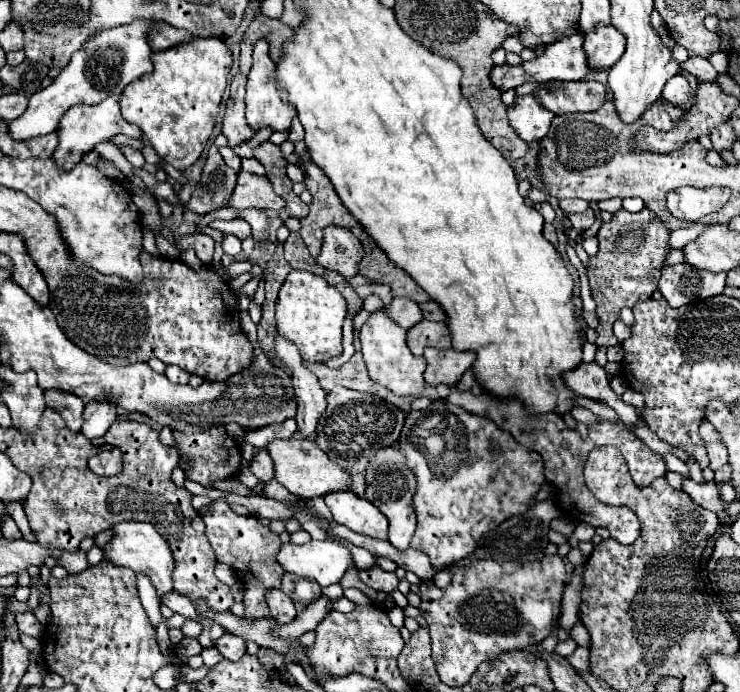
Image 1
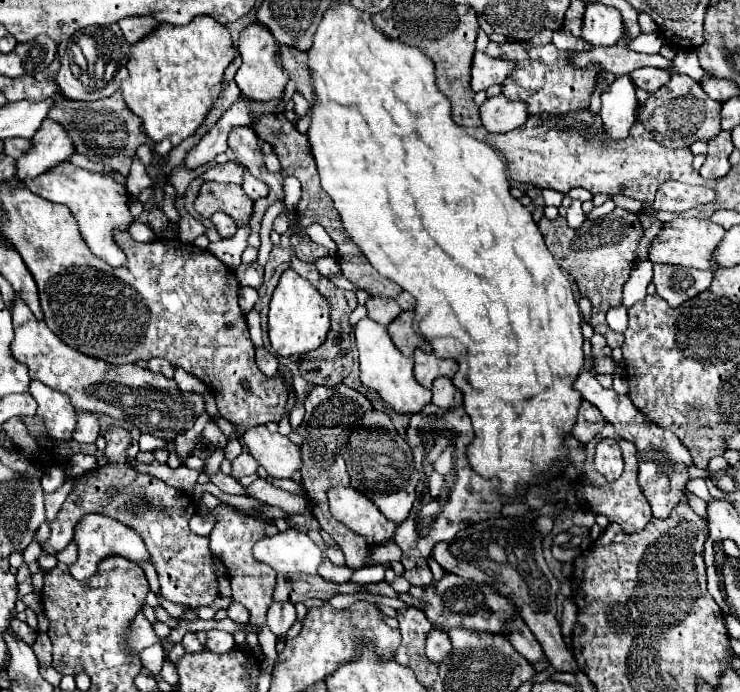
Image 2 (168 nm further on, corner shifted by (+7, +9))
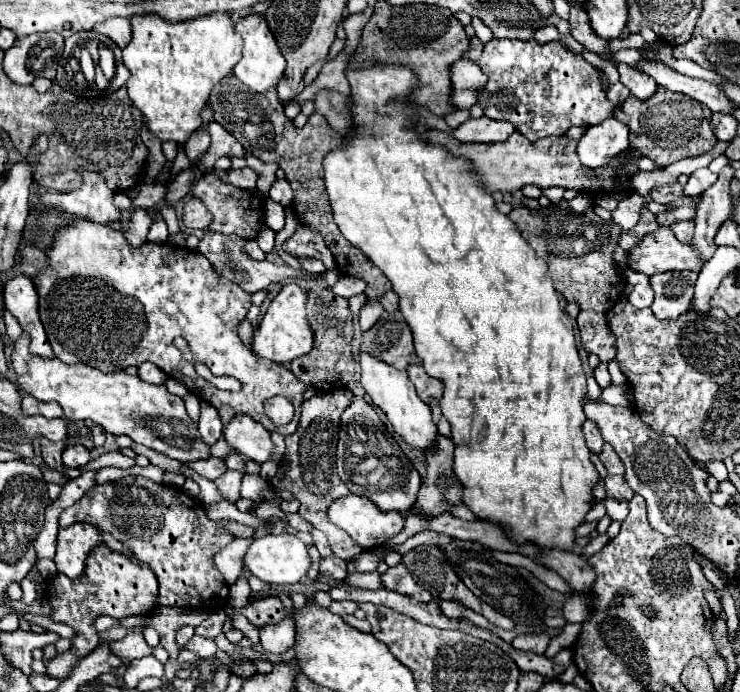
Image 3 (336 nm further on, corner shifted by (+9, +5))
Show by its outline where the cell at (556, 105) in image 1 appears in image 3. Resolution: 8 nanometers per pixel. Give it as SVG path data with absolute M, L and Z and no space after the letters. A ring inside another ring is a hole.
M492 37L484 45L484 53L478 61L478 67L488 77L488 83L478 89L478 103L484 109L484 115L494 121L510 121L516 131L526 135L526 139L536 141L548 135L564 135L574 125L598 125L604 119L612 117L614 103L606 99L606 93L600 87L600 73L594 65L586 63L580 55L568 51L558 41L538 43L536 39L496 39Z

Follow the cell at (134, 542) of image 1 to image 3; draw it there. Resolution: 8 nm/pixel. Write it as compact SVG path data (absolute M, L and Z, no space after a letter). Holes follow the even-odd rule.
M74 523L70 527L60 529L56 555L54 555L54 563L58 571L70 579L80 577L80 573L84 571L84 561L88 553L100 543L102 543L100 533L90 523Z

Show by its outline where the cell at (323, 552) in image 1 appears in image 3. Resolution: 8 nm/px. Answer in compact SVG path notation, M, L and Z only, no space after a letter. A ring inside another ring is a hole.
M268 533L252 541L250 549L244 555L244 565L260 581L280 585L280 583L298 583L308 573L310 559L308 559L306 545L298 537L288 533Z

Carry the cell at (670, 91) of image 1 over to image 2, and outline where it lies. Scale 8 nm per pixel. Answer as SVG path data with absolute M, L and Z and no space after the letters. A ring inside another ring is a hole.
M642 67L642 69L632 71L630 77L632 77L636 87L646 89L648 93L654 93L654 91L658 91L660 87L664 87L668 83L670 73L662 71L662 69L656 69L656 67Z

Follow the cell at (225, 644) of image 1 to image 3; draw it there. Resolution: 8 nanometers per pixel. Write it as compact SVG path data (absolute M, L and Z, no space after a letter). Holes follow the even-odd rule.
M194 635L190 639L190 645L184 645L184 649L192 651L198 659L208 659L208 657L214 657L218 647L212 639L206 639L206 637L200 637L200 635Z

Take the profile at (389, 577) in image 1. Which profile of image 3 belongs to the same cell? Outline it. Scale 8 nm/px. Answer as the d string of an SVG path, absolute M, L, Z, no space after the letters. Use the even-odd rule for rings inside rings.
M334 391L328 393L324 397L312 397L308 401L302 403L302 419L300 425L296 429L294 435L286 437L286 457L288 457L288 469L284 471L284 475L274 475L272 477L272 489L286 489L292 493L294 499L300 501L300 515L310 521L314 525L314 529L320 529L326 537L328 543L334 551L334 555L338 555L344 561L354 559L356 555L360 555L364 549L352 541L352 537L348 533L344 533L342 529L338 529L336 525L332 525L328 521L328 507L338 499L338 497L346 497L350 491L348 487L340 481L338 473L336 473L336 441L338 441L338 423L340 423L340 415L342 411L350 405L352 395L348 391Z

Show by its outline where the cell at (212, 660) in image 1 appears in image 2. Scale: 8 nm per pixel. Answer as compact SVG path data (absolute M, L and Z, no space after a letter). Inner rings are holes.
M186 633L184 639L182 639L182 645L186 649L186 653L198 653L198 651L204 651L206 647L196 639L194 633Z

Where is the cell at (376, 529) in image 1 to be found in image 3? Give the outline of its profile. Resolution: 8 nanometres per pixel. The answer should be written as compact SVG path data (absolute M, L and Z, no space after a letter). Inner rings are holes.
M358 495L334 501L328 509L328 517L368 551L384 545L404 527L404 517L400 513L382 513L368 497Z

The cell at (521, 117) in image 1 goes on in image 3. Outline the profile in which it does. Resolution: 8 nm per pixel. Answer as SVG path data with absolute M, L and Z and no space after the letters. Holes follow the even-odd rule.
M488 117L468 119L452 135L462 143L498 143L506 141L514 133L514 125L508 121L494 121Z

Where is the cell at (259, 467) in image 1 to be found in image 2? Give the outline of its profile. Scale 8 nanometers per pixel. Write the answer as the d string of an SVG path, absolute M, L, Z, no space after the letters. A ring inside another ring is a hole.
M240 453L234 461L232 461L232 477L234 479L240 479L240 477L244 477L244 475L252 475L252 473L256 473L256 469L258 469L258 465L256 465L256 461L254 461L254 457L250 455L250 453Z

